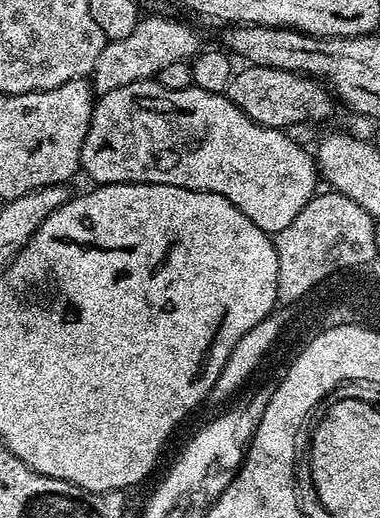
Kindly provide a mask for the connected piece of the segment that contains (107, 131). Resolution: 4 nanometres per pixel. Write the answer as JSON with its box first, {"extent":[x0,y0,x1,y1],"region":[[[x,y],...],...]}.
{"extent":[79,80,317,236],"region":[[[158,80],[134,82],[133,84],[125,84],[125,88],[113,88],[113,92],[102,95],[96,101],[95,110],[91,113],[89,132],[85,132],[85,144],[81,144],[79,165],[82,173],[84,175],[87,173],[92,178],[92,183],[104,186],[121,184],[122,182],[144,182],[145,184],[169,184],[177,188],[189,188],[197,192],[216,194],[229,200],[229,204],[233,204],[233,208],[237,208],[246,218],[253,220],[253,224],[257,224],[257,228],[261,228],[269,236],[274,236],[281,232],[281,228],[289,228],[293,216],[297,216],[297,212],[301,212],[301,208],[305,208],[307,201],[314,198],[317,193],[317,187],[315,187],[317,162],[312,151],[310,154],[301,143],[294,142],[287,134],[290,133],[273,126],[262,126],[249,120],[249,116],[245,116],[245,112],[241,112],[241,108],[237,108],[237,104],[229,101],[226,94],[205,92],[193,84],[189,88],[174,90],[173,88],[165,88]]]}

